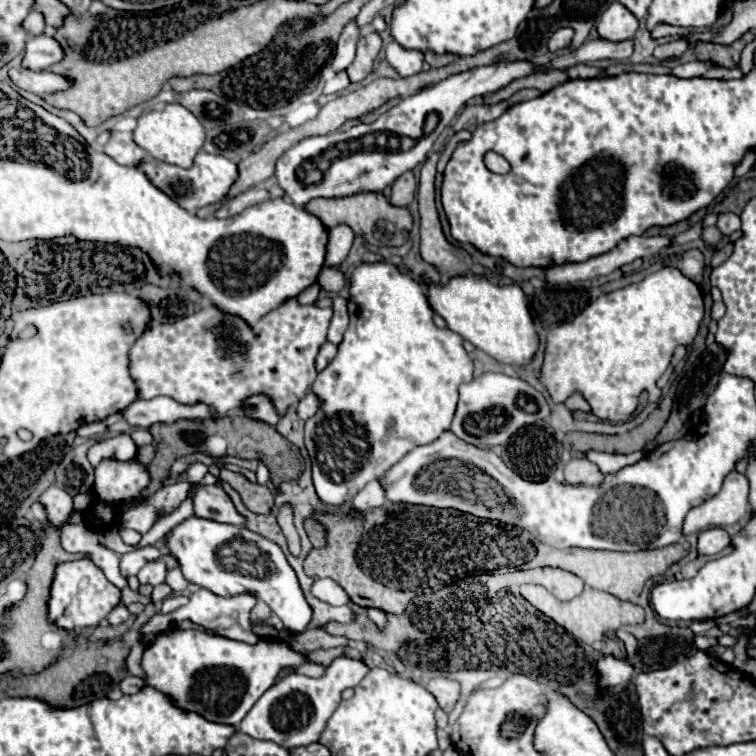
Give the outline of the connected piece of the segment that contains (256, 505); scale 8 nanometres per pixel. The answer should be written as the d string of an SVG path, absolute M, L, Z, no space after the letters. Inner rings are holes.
M222 468L220 470L220 480L228 482L244 500L244 504L252 510L252 512L262 512L262 514L268 514L272 508L274 508L274 498L270 494L270 490L266 486L260 486L260 484L254 484L250 482L246 476L242 474L236 474L232 470L226 470Z

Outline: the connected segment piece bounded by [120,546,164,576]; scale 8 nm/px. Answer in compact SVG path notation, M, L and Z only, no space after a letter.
M154 546L140 548L140 550L134 550L134 552L128 552L122 556L120 570L124 576L132 576L132 574L138 574L138 570L142 566L146 566L146 562L154 562L154 560L162 560L162 558L164 558L164 550L158 550Z

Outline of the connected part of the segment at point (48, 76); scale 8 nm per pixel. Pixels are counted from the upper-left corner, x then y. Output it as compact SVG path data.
M12 68L8 70L8 76L18 88L38 94L38 96L66 90L70 86L70 80L66 80L60 74L52 74L52 72L32 72L26 68Z

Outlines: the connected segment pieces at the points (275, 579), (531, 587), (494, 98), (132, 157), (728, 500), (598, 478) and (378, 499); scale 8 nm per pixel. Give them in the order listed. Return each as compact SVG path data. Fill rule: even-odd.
M190 516L176 528L172 528L170 536L164 542L164 548L178 560L180 570L188 582L208 588L218 596L252 592L270 606L270 610L282 620L282 626L286 630L294 634L306 630L312 610L304 600L298 578L286 562L284 552L272 540L242 526Z
M524 584L520 586L520 594L532 604L536 606L542 614L546 614L548 618L552 618L558 626L562 626L564 630L568 630L572 636L580 638L586 644L594 644L602 640L602 634L610 632L610 630L618 630L620 626L620 618L618 618L618 608L620 608L620 600L608 592L602 590L594 590L594 588L584 588L584 592L568 602L562 602L558 598L554 598L546 588L536 586L536 584Z
M550 70L550 72L536 72L524 78L514 80L512 84L508 84L506 88L502 88L500 92L488 94L484 96L484 104L498 104L502 100L508 100L514 92L522 90L522 88L538 88L540 92L548 92L558 84L564 84L568 80L568 74L564 70Z
M112 130L112 136L104 146L104 152L124 166L136 166L138 162L148 160L148 154L132 140L132 132Z
M730 472L730 476L724 480L722 490L716 496L712 496L710 500L692 508L686 514L682 534L684 536L698 534L706 528L728 526L746 518L750 512L748 488L750 486L748 486L746 476L738 472Z
M574 456L570 462L564 464L564 476L568 484L588 484L588 486L598 486L604 478L600 468L586 460L584 456Z
M372 480L360 490L360 494L356 494L356 498L352 500L352 508L360 510L360 512L368 512L372 508L384 506L384 502L386 502L386 498L384 498L382 486L378 484L378 480Z

